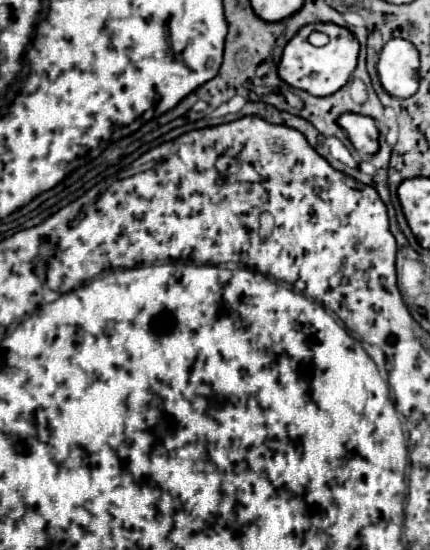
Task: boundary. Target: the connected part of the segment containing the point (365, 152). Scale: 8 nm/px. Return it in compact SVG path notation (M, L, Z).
M345 112L337 118L337 124L347 132L349 142L361 156L371 156L379 148L379 130L375 126L375 120L363 114Z

